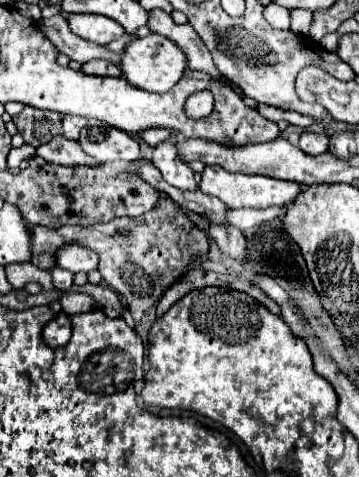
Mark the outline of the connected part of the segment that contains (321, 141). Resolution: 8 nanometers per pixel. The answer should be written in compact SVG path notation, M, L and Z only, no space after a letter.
M304 133L300 137L300 149L308 155L322 155L330 147L330 137L328 135L318 135L318 133Z

